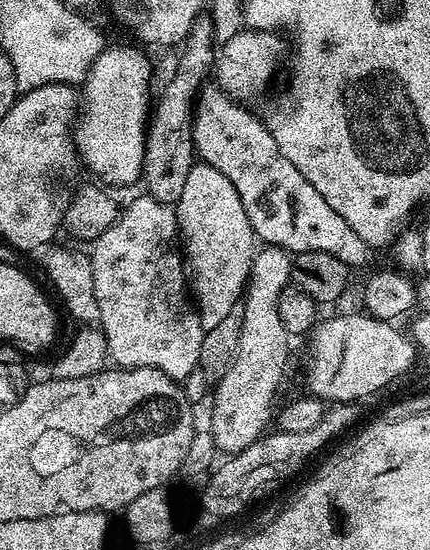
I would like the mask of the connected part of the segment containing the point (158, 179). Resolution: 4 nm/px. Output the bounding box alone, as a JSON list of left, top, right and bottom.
[141,17,216,204]

